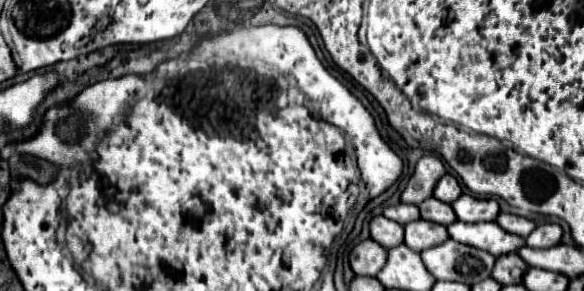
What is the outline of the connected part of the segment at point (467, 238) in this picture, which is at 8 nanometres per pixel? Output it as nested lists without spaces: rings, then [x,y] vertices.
[[[454,221],[452,225],[446,227],[450,239],[488,251],[490,255],[498,257],[504,253],[514,253],[520,245],[524,245],[524,239],[518,235],[510,235],[508,231],[500,229],[498,223],[462,223],[462,221]]]

